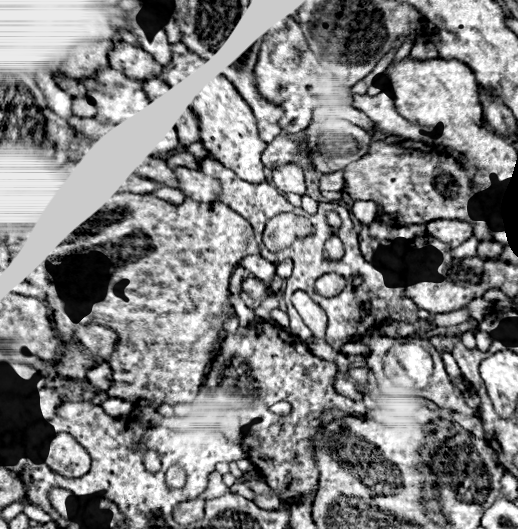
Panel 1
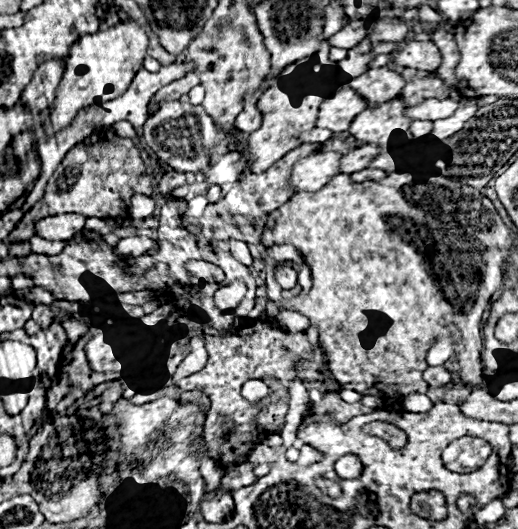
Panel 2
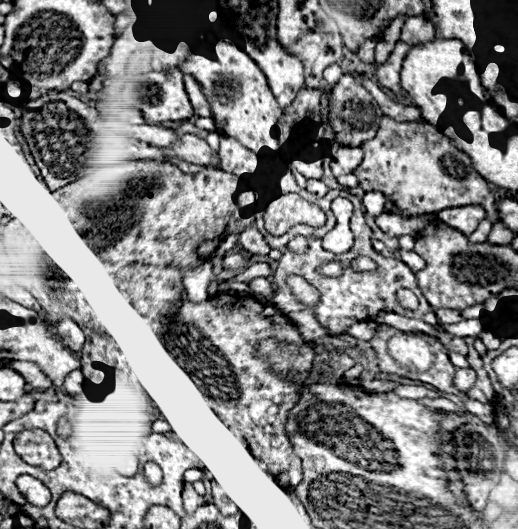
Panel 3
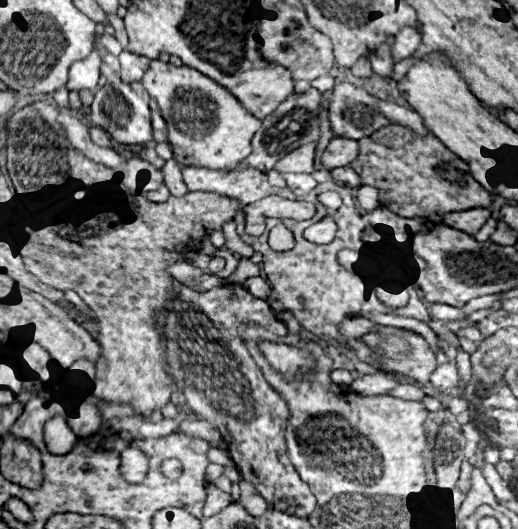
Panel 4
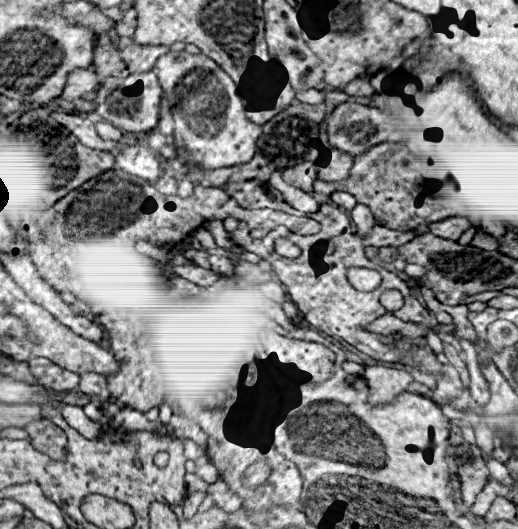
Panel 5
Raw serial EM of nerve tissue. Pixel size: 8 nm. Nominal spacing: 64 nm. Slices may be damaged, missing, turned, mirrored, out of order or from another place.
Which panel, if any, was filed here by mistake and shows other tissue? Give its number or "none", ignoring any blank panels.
none

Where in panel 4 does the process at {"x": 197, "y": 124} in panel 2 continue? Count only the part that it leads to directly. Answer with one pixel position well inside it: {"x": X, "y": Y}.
{"x": 354, "y": 113}

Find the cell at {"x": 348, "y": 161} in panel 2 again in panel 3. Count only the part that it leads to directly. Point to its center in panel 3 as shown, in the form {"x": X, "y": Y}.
{"x": 157, "y": 136}

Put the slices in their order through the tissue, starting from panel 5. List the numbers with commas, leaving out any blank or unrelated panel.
5, 4, 3, 1, 2

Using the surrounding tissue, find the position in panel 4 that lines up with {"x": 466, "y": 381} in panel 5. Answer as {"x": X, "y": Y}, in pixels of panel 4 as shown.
{"x": 462, "y": 383}

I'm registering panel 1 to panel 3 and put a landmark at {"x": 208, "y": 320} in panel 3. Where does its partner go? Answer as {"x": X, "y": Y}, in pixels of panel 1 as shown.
{"x": 245, "y": 340}

